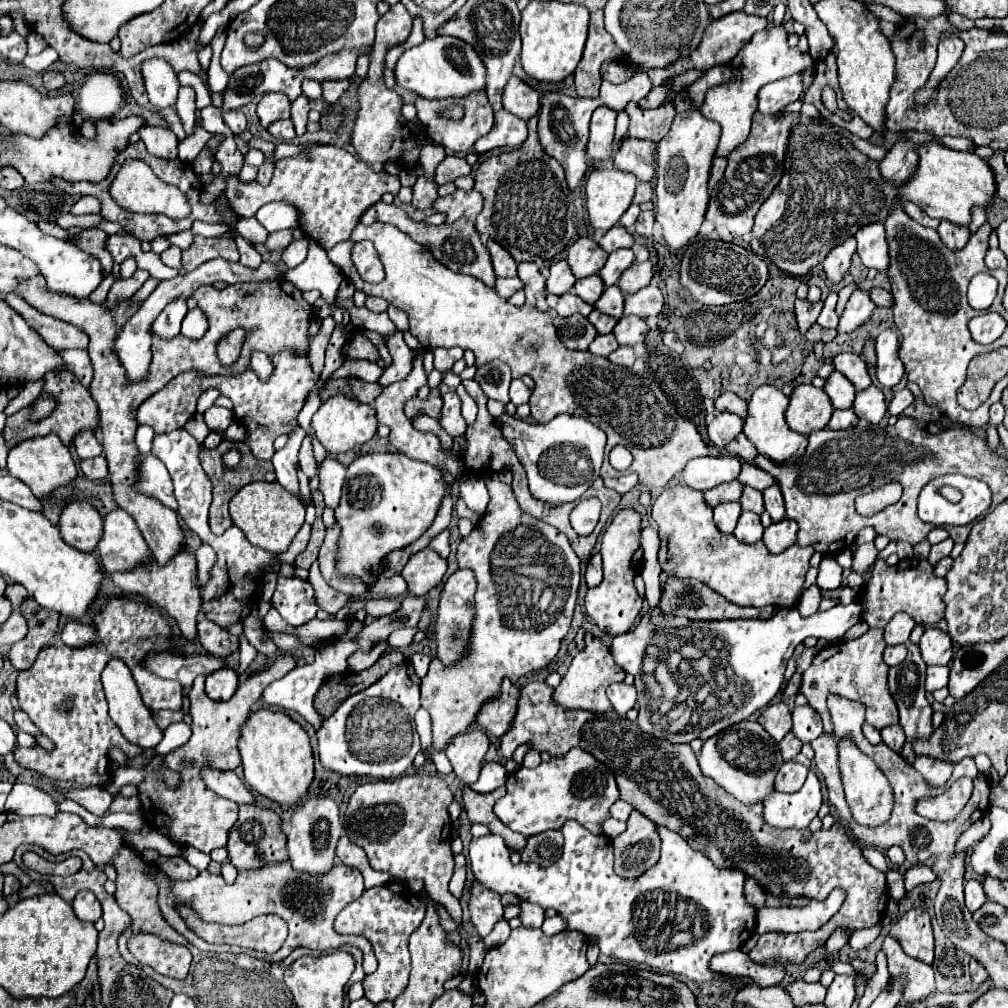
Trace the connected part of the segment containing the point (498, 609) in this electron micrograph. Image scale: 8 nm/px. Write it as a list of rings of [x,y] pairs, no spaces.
[[[498,474],[486,476],[486,486],[490,490],[490,504],[484,512],[484,518],[476,524],[476,528],[466,536],[458,546],[458,566],[470,568],[476,574],[478,590],[476,590],[476,614],[470,632],[470,644],[466,656],[460,662],[450,666],[442,664],[438,658],[430,662],[428,674],[422,678],[422,706],[430,712],[432,718],[432,734],[434,748],[444,750],[448,742],[466,732],[470,724],[474,724],[480,706],[492,698],[498,698],[500,684],[504,678],[516,682],[520,676],[544,668],[552,662],[552,658],[560,650],[560,642],[570,630],[572,612],[578,600],[580,586],[580,560],[574,554],[568,538],[558,532],[554,526],[534,520],[528,512],[524,512],[512,492],[512,486],[498,480]]]

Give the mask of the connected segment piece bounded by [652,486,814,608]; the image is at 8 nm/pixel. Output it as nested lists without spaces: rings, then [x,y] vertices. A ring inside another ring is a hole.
[[[672,486],[664,488],[652,504],[652,518],[660,530],[660,582],[666,582],[668,576],[700,580],[738,606],[792,608],[798,604],[798,594],[804,586],[808,560],[812,558],[814,548],[792,544],[780,554],[770,554],[762,542],[764,526],[758,514],[742,512],[734,530],[734,536],[740,540],[738,542],[732,534],[722,534],[714,526],[712,508],[704,502],[702,492],[686,486]]]

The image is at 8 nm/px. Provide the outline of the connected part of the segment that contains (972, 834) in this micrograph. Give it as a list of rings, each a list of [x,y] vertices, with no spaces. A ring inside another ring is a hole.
[[[987,816],[976,821],[970,828],[968,828],[958,839],[956,844],[956,852],[967,849],[970,845],[979,842],[990,830],[990,820]]]

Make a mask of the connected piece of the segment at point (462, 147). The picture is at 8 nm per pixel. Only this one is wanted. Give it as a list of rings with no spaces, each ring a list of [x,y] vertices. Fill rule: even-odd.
[[[486,90],[482,92],[470,92],[470,96],[464,96],[463,98],[447,98],[445,100],[426,100],[422,96],[416,98],[414,102],[416,106],[416,112],[418,112],[418,120],[422,122],[426,134],[432,138],[432,142],[444,146],[448,152],[452,154],[458,154],[458,152],[466,152],[474,146],[474,142],[482,136],[486,136],[490,132],[490,128],[494,126],[494,114],[492,114],[492,106],[488,104],[486,100]],[[450,104],[464,104],[466,108],[466,114],[462,120],[454,122],[454,120],[448,120],[448,118],[440,118],[438,116],[438,110],[444,110],[446,106]]]

